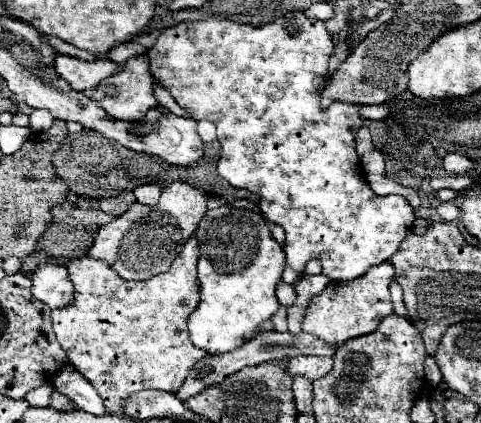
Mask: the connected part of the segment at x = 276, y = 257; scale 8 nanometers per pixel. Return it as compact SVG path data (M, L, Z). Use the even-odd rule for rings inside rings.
M221 207L211 209L195 231L199 241L199 283L201 303L189 317L189 333L193 345L207 349L211 355L237 349L249 341L261 321L267 321L277 309L275 285L281 281L285 251L273 239L269 225L255 209Z

